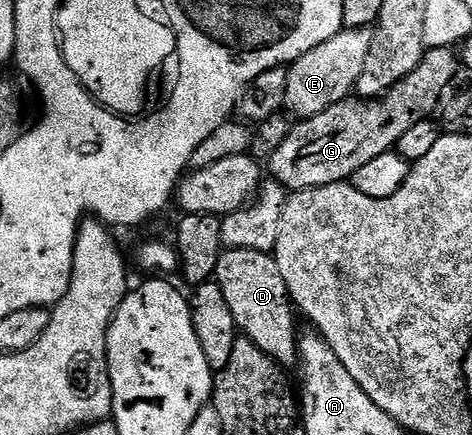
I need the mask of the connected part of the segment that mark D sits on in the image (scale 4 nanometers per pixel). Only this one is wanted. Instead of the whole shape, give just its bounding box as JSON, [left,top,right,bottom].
[214,249,298,367]

